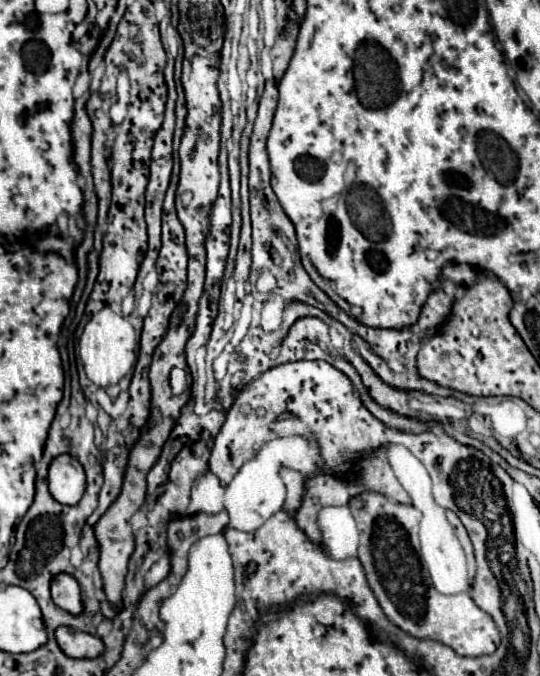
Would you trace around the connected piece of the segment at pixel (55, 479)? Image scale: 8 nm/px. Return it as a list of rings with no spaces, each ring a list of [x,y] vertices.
[[[62,454],[54,458],[54,464],[50,464],[48,472],[48,484],[50,494],[60,504],[78,504],[86,490],[86,476],[82,464],[78,464],[76,458]]]

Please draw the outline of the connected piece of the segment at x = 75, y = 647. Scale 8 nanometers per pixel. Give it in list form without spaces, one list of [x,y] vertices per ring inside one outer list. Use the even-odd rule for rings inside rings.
[[[58,628],[56,640],[70,658],[98,658],[104,652],[104,642],[100,638],[72,628]]]

